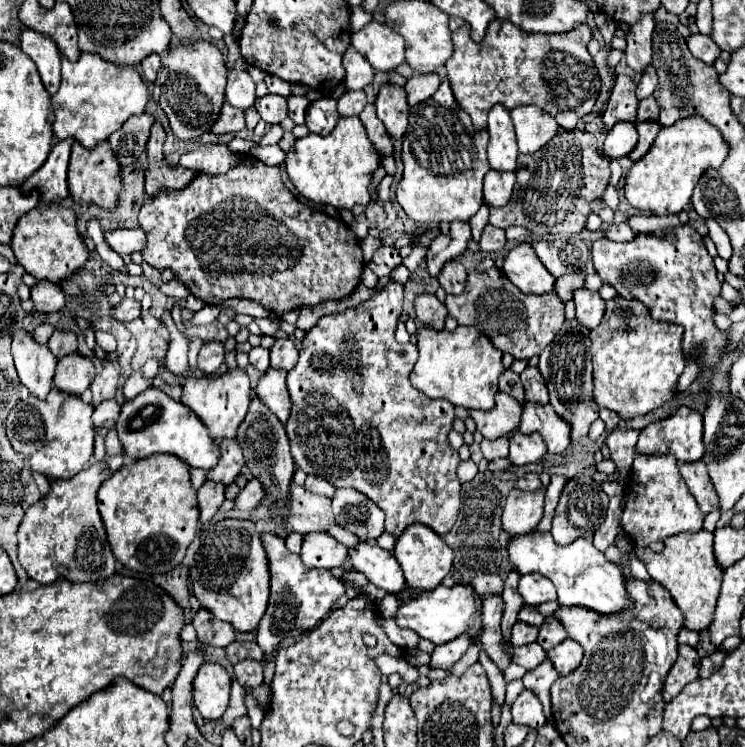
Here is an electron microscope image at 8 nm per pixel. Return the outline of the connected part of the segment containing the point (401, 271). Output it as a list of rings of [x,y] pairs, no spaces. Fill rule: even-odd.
[[[400,265],[397,269],[394,269],[389,276],[382,277],[381,279],[383,281],[383,285],[380,285],[381,287],[384,287],[389,281],[405,284],[409,279],[409,271],[405,266]]]

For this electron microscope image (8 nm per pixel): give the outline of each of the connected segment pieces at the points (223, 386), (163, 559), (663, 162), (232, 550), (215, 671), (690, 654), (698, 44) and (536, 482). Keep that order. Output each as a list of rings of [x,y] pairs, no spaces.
[[[236,368],[236,370],[228,370],[218,378],[186,380],[182,386],[180,402],[186,404],[202,420],[202,424],[208,428],[214,440],[222,440],[222,438],[236,438],[236,430],[248,412],[250,396],[252,396],[252,388],[248,374]]]
[[[150,456],[148,460],[136,460],[128,466],[122,466],[114,472],[98,490],[98,510],[108,534],[108,542],[116,560],[120,560],[126,568],[146,574],[156,572],[170,572],[174,570],[184,554],[186,548],[198,534],[198,504],[196,504],[196,490],[190,484],[188,464],[180,464],[176,456]]]
[[[700,116],[678,120],[676,124],[662,128],[648,154],[630,168],[626,176],[624,196],[630,206],[644,214],[680,214],[690,204],[690,196],[696,180],[700,180],[700,172],[704,172],[708,166],[720,166],[726,154],[728,146],[712,124],[700,120]]]
[[[220,520],[208,526],[200,534],[200,548],[194,556],[194,564],[190,566],[190,592],[198,598],[200,606],[206,608],[214,618],[224,620],[234,626],[236,632],[256,632],[260,618],[268,606],[268,558],[264,558],[264,546],[260,542],[260,534],[252,520]]]
[[[202,664],[194,678],[194,704],[206,720],[218,720],[230,698],[230,676],[220,664]]]
[[[678,646],[678,660],[676,664],[670,668],[666,680],[664,680],[664,688],[662,688],[662,698],[664,702],[672,700],[688,682],[698,678],[698,664],[700,664],[700,656],[692,646]]]
[[[692,34],[686,40],[690,52],[694,58],[702,60],[704,64],[714,64],[714,60],[720,56],[720,48],[716,48],[714,40],[704,34]]]
[[[526,474],[524,478],[516,480],[516,488],[526,490],[526,492],[534,492],[534,490],[542,490],[542,482],[540,482],[538,474]]]

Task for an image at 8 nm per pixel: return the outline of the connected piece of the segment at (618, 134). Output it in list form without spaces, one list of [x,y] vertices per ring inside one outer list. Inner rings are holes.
[[[616,122],[614,128],[608,132],[604,142],[604,152],[610,158],[628,156],[638,142],[638,132],[632,122]]]

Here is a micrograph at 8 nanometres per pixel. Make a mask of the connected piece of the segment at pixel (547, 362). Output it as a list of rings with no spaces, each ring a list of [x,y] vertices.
[[[574,318],[564,322],[562,332],[556,336],[556,340],[544,348],[540,354],[540,372],[544,376],[544,382],[550,392],[550,406],[556,410],[556,414],[570,424],[570,440],[578,442],[582,436],[588,434],[590,424],[598,418],[598,404],[592,396],[592,360],[590,360],[590,338],[588,330]]]

